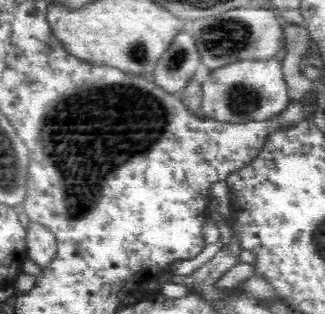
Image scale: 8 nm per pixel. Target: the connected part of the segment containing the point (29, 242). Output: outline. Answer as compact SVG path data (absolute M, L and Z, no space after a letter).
M31 221L26 228L26 249L27 257L43 268L55 258L55 235L46 226Z

